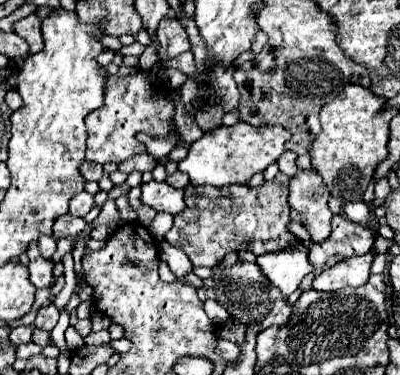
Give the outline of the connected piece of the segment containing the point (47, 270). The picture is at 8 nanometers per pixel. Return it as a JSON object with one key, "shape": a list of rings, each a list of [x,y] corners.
{"shape":[[[33,241],[33,245],[29,245],[27,255],[29,255],[29,281],[31,281],[37,289],[51,287],[51,285],[55,283],[53,263],[41,257],[35,241]]]}

